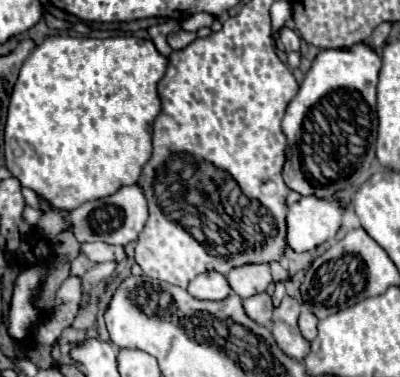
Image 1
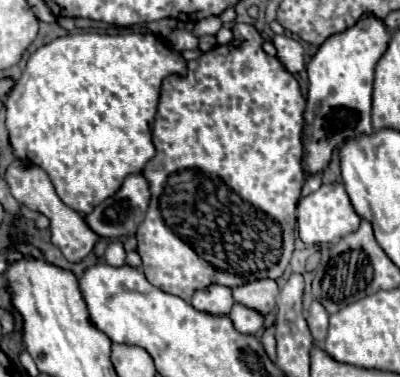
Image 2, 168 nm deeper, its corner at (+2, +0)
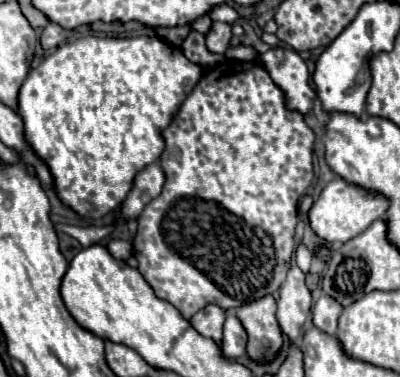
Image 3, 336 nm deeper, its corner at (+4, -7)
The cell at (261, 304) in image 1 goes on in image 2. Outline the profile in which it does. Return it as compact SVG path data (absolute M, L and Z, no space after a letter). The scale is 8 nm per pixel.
M234 304L232 312L230 312L230 320L234 324L234 328L242 334L256 334L262 324L264 324L264 316L250 310L250 308L242 308L242 304Z

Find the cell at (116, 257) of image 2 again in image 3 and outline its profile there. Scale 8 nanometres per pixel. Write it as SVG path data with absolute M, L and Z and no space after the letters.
M114 239L108 243L108 251L114 259L128 259L132 255L132 245L128 241L120 241L120 239Z

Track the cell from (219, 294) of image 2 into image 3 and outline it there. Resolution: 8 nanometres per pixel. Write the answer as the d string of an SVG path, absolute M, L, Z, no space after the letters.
M208 305L204 309L200 309L192 319L192 327L204 335L204 337L212 337L214 341L222 341L222 325L226 319L226 311L222 307L216 305Z

